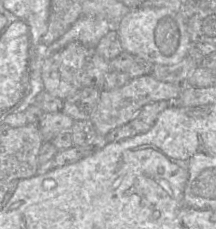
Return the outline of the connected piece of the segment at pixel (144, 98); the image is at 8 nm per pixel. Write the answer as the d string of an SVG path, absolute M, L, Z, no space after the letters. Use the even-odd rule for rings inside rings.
M151 74L131 78L124 86L113 90L101 90L98 104L90 121L100 135L107 135L113 129L128 124L147 104L157 101L173 103L180 95L184 85L162 82Z

